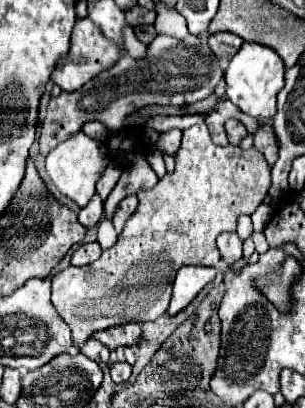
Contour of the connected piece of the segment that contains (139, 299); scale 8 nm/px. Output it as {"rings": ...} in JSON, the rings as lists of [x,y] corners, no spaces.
{"rings":[[[206,124],[184,130],[182,146],[176,152],[176,170],[170,176],[160,178],[152,190],[136,194],[138,208],[128,218],[124,230],[118,236],[118,242],[110,250],[104,250],[94,264],[82,268],[68,266],[66,270],[52,276],[52,304],[62,320],[70,326],[74,346],[82,348],[86,340],[90,340],[98,330],[128,322],[156,320],[162,316],[170,304],[172,284],[178,268],[186,264],[218,266],[220,252],[216,248],[216,236],[222,232],[234,232],[238,216],[252,216],[268,194],[268,186],[270,166],[256,148],[242,150],[232,144],[216,146],[208,134]]]}

